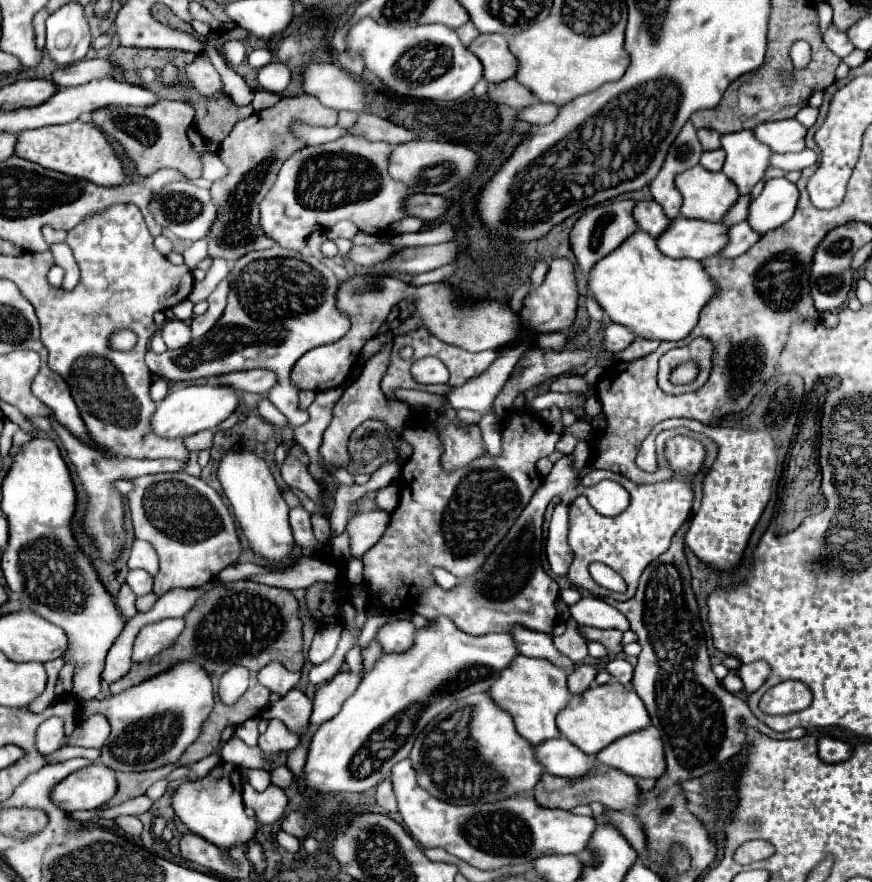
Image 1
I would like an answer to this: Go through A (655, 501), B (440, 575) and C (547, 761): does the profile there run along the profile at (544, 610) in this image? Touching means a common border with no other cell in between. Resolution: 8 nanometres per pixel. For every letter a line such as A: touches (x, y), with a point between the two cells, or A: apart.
A: touches (579, 481)
B: touches (447, 588)
C: apart

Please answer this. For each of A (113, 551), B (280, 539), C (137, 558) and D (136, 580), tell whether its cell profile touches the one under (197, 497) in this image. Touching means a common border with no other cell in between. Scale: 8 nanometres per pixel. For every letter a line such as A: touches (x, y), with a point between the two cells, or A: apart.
A: touches (153, 473)
B: touches (233, 516)
C: touches (154, 550)
D: touches (153, 583)

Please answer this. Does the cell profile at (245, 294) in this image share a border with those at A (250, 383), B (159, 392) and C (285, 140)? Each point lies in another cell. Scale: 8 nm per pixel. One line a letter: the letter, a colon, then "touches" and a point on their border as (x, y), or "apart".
A: touches (254, 368)
B: touches (166, 378)
C: touches (253, 250)

